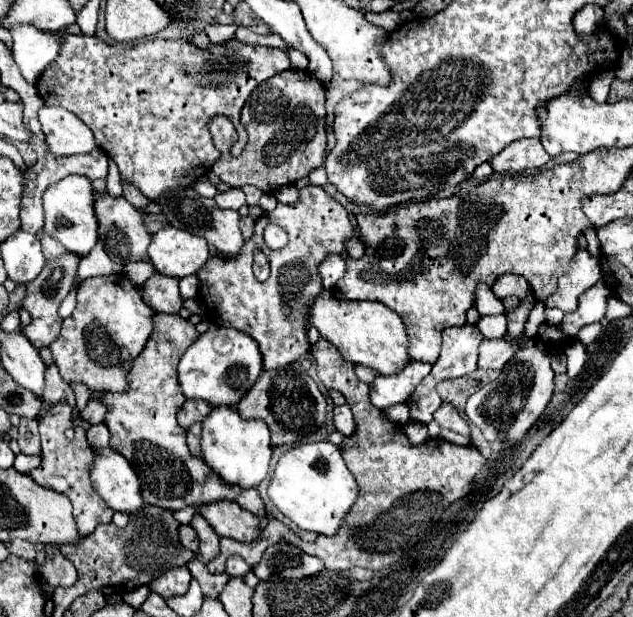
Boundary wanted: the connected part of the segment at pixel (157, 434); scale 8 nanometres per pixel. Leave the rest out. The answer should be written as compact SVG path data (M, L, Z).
M155 315L153 319L153 333L145 345L145 349L141 351L141 355L133 361L133 369L129 371L129 391L127 393L113 393L107 395L103 401L107 405L107 421L105 425L109 427L111 433L111 447L121 453L131 465L133 469L137 469L137 475L141 477L141 489L143 489L143 497L145 503L149 505L157 505L161 509L183 509L187 505L205 505L205 503L215 503L215 501L235 501L239 503L243 509L255 513L257 517L265 515L265 505L257 493L257 489L237 489L231 485L221 485L221 481L217 481L217 477L213 477L211 469L199 459L193 457L187 449L185 443L185 431L179 427L177 423L177 413L185 403L185 397L181 397L181 389L177 385L177 363L183 357L183 353L197 341L199 333L195 329L195 325L191 321L185 321L179 315Z

